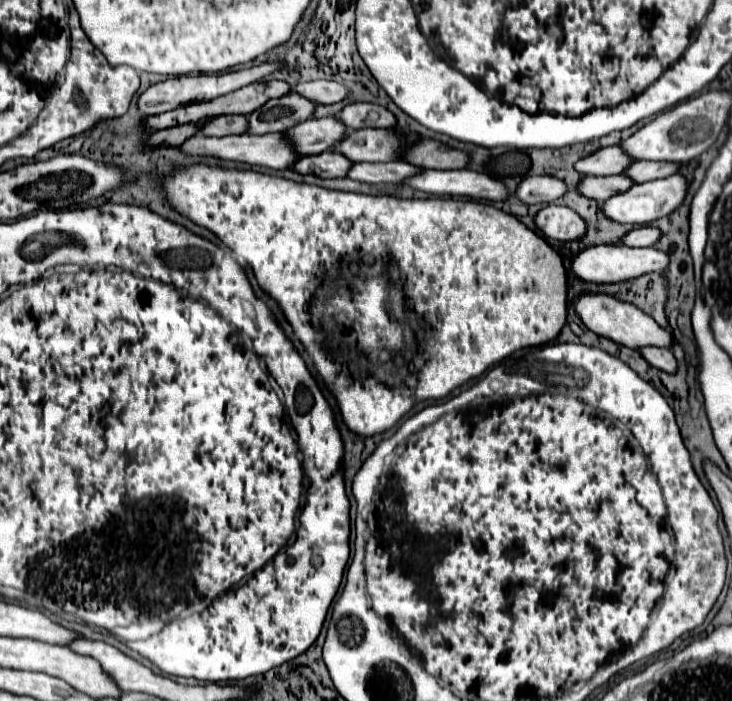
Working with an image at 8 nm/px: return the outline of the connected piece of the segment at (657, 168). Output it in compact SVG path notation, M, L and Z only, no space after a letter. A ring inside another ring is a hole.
M636 161L622 175L630 177L630 181L634 181L634 183L646 183L646 181L670 177L676 171L678 171L676 163L666 163L666 161Z

